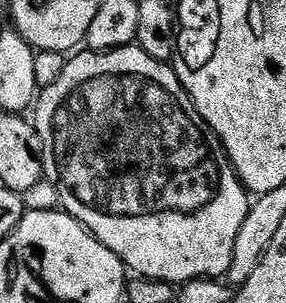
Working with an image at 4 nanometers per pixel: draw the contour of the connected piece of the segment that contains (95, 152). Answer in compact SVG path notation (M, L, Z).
M138 45L118 47L115 51L83 49L68 58L65 69L61 69L61 77L57 77L53 85L38 92L34 111L33 122L43 142L43 173L46 182L57 185L62 210L85 224L95 234L97 241L105 245L105 249L113 249L113 253L117 253L128 272L176 285L194 279L219 279L226 276L229 261L233 261L233 244L237 241L237 233L245 222L253 199L239 180L239 174L235 172L223 143L216 137L212 127L203 120L201 113L197 113L189 93L177 77L174 66L149 57L149 53L142 51Z

